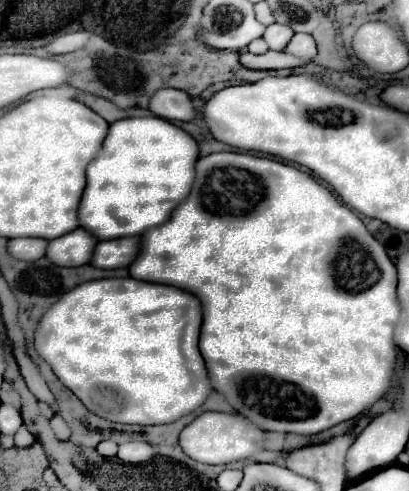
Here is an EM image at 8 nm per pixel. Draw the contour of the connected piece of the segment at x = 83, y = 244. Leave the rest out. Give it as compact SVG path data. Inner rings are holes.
M75 229L63 237L51 239L45 257L55 265L79 267L89 261L95 245L97 239L91 233L87 233L85 229Z

